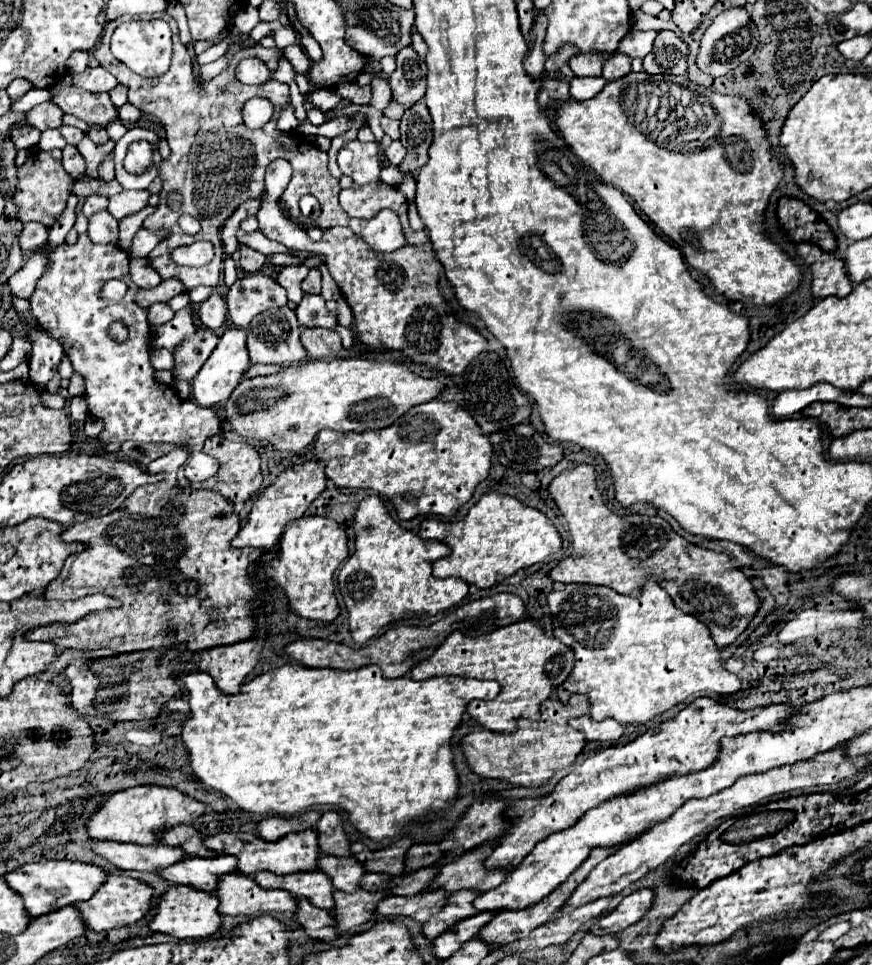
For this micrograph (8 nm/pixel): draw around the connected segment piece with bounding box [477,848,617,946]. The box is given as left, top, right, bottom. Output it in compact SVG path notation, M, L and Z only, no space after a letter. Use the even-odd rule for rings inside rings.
M595 848L595 850L591 850L591 854L589 854L589 858L555 890L555 892L551 892L547 898L543 898L539 904L535 904L535 906L529 906L529 908L525 908L525 910L505 910L505 912L499 912L499 914L495 914L493 916L493 920L489 922L489 924L485 924L485 928L481 928L481 932L477 934L477 938L483 938L487 944L493 944L493 946L505 946L505 944L509 944L509 942L515 942L515 940L519 940L519 938L525 938L525 936L529 936L537 926L541 926L541 924L545 924L547 920L551 920L551 918L557 918L559 916L559 910L561 910L561 906L567 902L567 898L573 894L573 890L589 876L589 872L601 862L601 860L605 860L611 852L615 852L617 848Z

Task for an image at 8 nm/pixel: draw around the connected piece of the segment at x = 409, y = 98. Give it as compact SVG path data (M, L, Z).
M411 46L403 48L397 54L397 70L389 76L393 100L403 104L405 108L413 106L425 96L425 76L425 62L417 56L417 52Z

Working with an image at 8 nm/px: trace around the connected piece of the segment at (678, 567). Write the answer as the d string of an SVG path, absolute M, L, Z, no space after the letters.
M579 464L559 474L551 482L549 494L567 518L573 538L573 554L549 572L551 580L607 586L625 596L639 596L643 584L651 578L663 584L679 610L685 610L709 626L719 648L733 644L755 618L761 600L749 578L741 568L733 568L725 552L713 552L687 542L659 516L629 516L627 522L603 502L601 490L597 488L595 466Z

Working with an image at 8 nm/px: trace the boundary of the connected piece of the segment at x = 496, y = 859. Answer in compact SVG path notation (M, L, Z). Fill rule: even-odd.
M697 698L675 718L659 724L657 728L647 730L633 742L625 746L605 748L589 756L579 768L559 780L557 790L553 794L545 798L511 802L505 808L505 814L511 820L511 828L501 838L501 844L493 848L493 856L489 856L485 864L489 864L489 868L513 870L535 848L537 842L545 840L553 832L573 826L587 810L617 796L617 792L633 790L637 786L657 782L665 776L705 770L717 758L721 738L749 734L757 730L779 730L783 726L783 720L793 712L795 708L791 708L789 704L773 704L755 710L733 710L729 706L713 702L711 698Z

